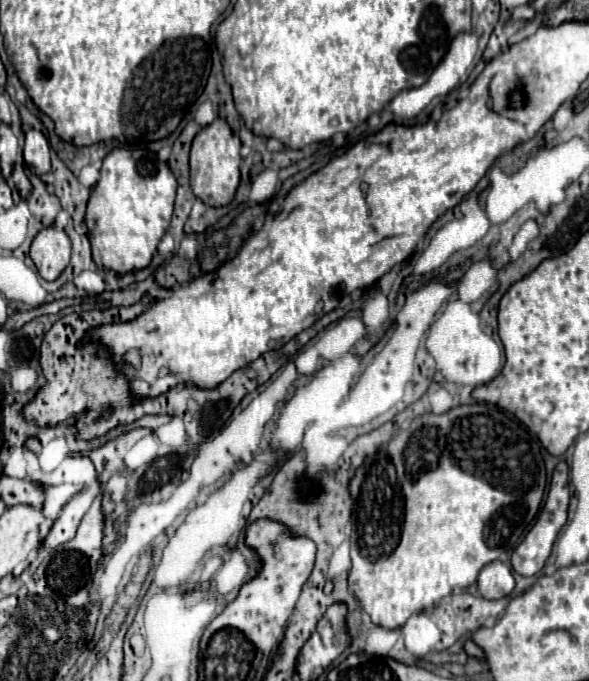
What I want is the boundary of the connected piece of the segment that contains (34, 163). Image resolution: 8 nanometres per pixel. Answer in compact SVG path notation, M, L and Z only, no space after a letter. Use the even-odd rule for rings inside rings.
M36 129L26 131L24 161L30 167L30 171L36 173L38 177L50 171L50 145L48 145L46 137Z

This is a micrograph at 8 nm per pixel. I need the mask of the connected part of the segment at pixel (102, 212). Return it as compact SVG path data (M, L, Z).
M112 149L104 157L98 183L92 187L88 211L86 211L86 219L84 219L86 227L88 227L88 237L92 243L94 263L104 269L112 269L116 273L130 273L130 271L140 271L140 269L148 267L162 235L166 233L166 229L170 225L174 197L176 197L176 177L172 175L168 163L160 161L154 151Z

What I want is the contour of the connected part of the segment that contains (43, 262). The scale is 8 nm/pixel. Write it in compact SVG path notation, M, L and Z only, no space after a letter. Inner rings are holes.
M46 227L34 237L30 257L46 281L56 281L70 263L70 237L64 231Z

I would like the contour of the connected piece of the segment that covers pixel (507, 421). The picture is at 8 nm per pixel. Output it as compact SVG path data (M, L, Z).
M488 403L460 405L460 407L454 407L446 413L442 413L442 415L424 413L422 417L416 417L406 429L402 429L400 433L396 433L392 437L386 451L380 451L380 453L366 457L364 463L356 469L354 477L350 479L348 491L350 491L350 497L354 501L352 535L350 535L352 571L348 577L350 591L354 591L360 605L364 605L362 609L370 615L374 625L384 627L384 629L400 629L412 613L416 613L420 609L432 609L432 603L450 595L454 587L470 587L472 583L476 583L476 577L484 565L496 561L508 549L514 549L540 509L544 487L546 487L546 469L544 469L538 441L516 417L498 409L496 405L488 405Z

